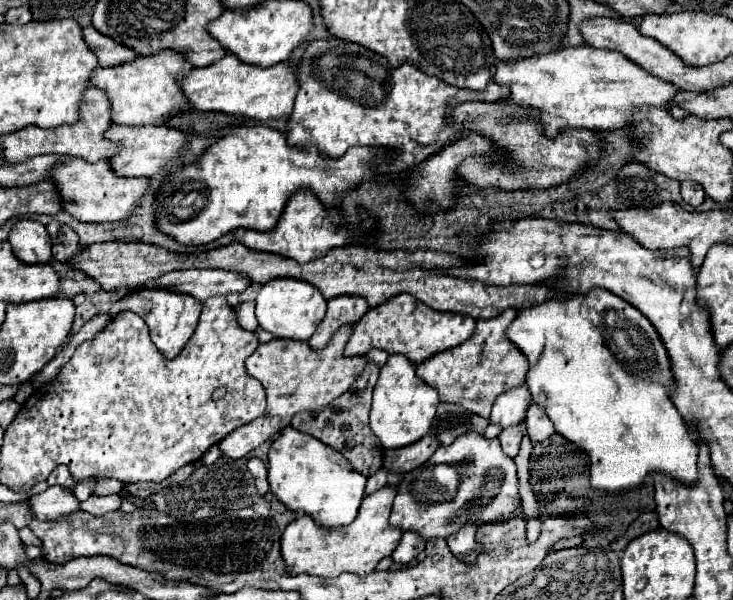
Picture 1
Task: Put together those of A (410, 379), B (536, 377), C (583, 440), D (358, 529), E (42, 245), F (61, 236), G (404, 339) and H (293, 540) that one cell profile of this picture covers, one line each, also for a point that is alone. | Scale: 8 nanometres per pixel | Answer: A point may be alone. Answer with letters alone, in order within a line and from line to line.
A
B C
D H
E
F
G

